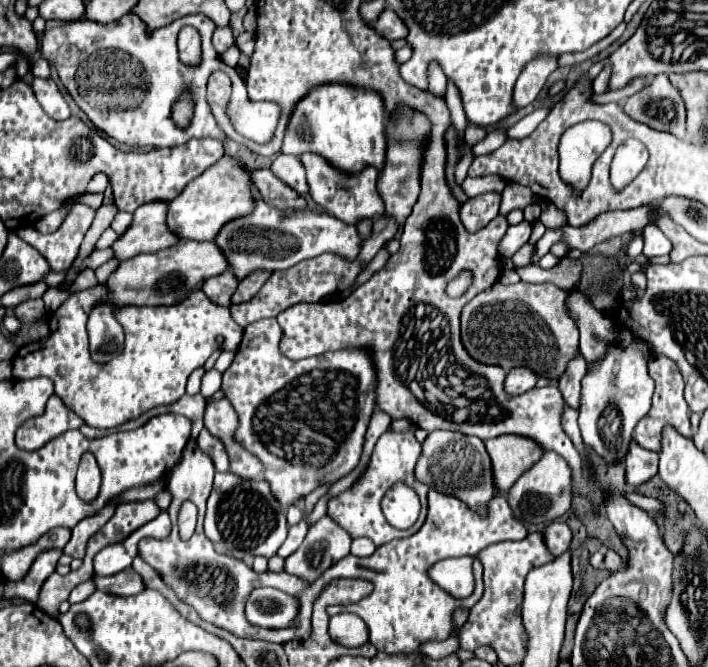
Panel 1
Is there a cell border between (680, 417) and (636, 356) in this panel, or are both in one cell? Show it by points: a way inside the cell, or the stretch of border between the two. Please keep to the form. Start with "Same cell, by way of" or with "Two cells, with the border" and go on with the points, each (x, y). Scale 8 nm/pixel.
Two cells, with the border (633, 440), (633, 432), (636, 425), (651, 409), (653, 388), (655, 388), (653, 379), (648, 375), (648, 361), (651, 352)

